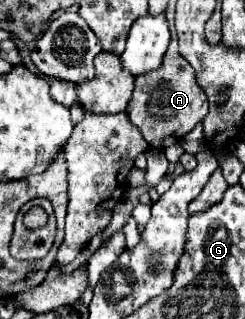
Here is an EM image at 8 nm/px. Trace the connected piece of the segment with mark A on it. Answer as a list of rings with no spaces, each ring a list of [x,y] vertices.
[[[172,31],[170,47],[164,55],[164,65],[152,73],[136,77],[134,95],[130,99],[126,115],[130,123],[138,127],[138,131],[152,149],[166,149],[178,143],[186,133],[190,133],[196,127],[196,123],[200,123],[206,117],[206,113],[208,113],[208,99],[204,97],[204,91],[196,87],[194,69],[184,61],[184,57],[180,57],[176,31]]]

